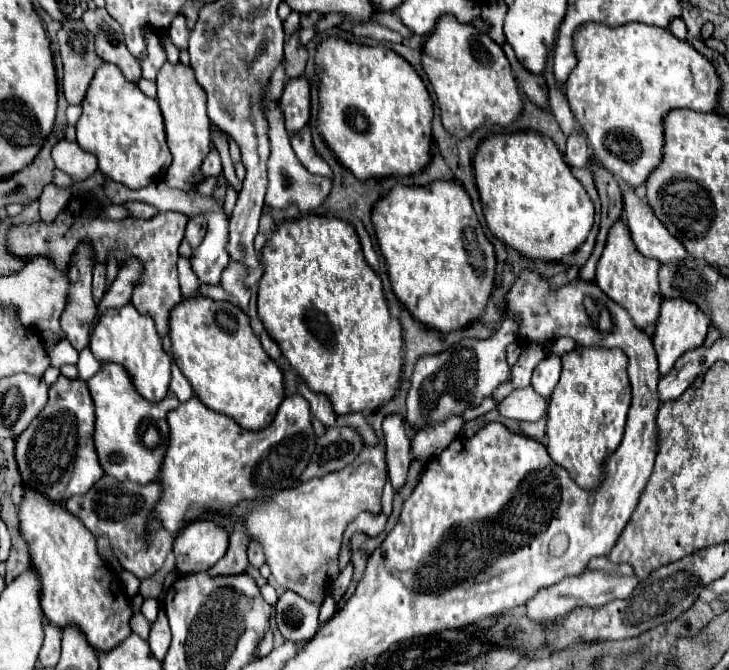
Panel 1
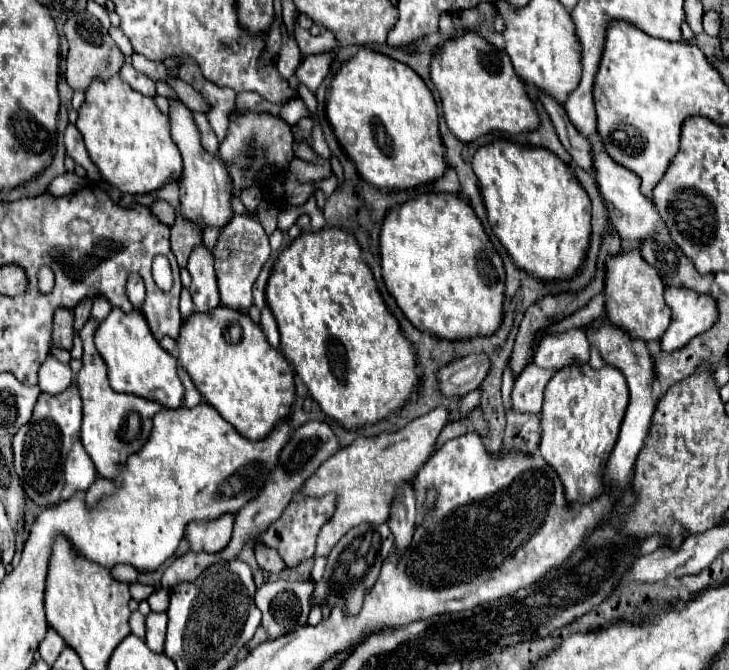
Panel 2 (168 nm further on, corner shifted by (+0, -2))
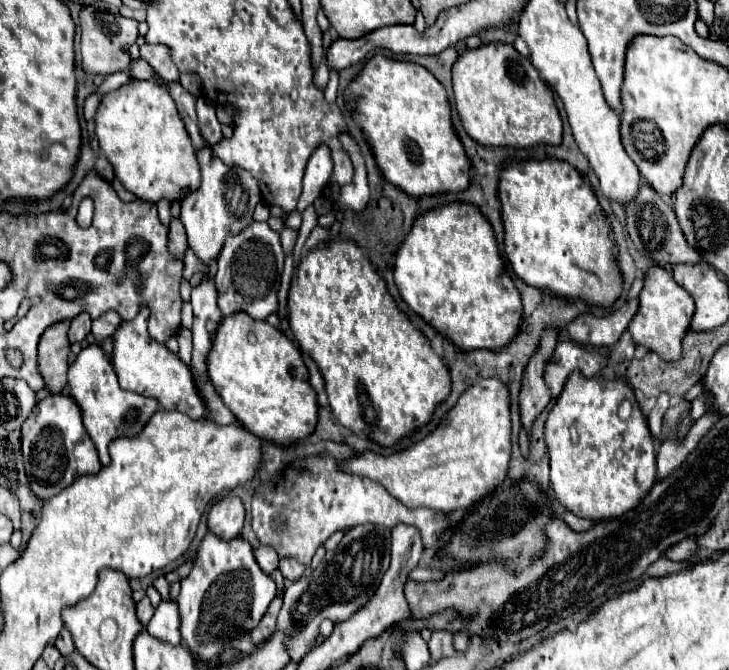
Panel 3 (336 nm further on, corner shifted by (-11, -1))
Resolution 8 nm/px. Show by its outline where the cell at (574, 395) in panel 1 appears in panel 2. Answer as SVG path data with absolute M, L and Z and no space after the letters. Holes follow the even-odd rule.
M570 364L556 370L548 382L542 408L540 452L558 472L568 502L590 502L602 494L602 474L616 446L628 398L624 374L610 364L600 370L588 364Z

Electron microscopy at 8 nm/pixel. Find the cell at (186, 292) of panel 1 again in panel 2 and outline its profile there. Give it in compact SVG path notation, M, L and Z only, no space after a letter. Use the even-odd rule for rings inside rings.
M182 290L182 294L180 294L180 314L182 314L182 318L186 320L192 312L194 312L194 306L192 306L190 290Z

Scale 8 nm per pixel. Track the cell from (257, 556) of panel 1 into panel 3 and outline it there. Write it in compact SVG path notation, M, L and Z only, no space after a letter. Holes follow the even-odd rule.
M281 559L281 563L279 563L279 571L283 573L285 579L289 579L289 581L297 581L297 579L303 575L305 567L303 567L301 563L297 563L295 559Z

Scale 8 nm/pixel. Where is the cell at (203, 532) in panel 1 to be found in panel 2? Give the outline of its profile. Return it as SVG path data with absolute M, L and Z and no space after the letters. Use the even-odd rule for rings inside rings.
M226 514L212 522L192 522L186 526L186 540L192 552L214 554L228 546L232 538L234 516Z

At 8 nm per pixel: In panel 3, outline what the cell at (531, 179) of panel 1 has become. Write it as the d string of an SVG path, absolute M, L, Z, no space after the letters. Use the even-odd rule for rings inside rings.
M561 159L511 161L501 171L499 201L505 225L505 255L519 279L557 297L583 299L585 303L597 307L611 307L619 299L623 281L611 239L611 225L603 215L595 191L575 167Z

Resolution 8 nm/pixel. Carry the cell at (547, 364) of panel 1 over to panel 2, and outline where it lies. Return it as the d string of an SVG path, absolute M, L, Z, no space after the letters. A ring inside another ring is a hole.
M582 328L566 334L548 336L542 340L534 354L534 364L546 370L560 370L568 362L588 362L588 338Z

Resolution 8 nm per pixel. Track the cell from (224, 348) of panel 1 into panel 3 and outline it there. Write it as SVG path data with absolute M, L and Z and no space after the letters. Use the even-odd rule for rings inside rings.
M247 313L225 317L207 357L207 371L223 403L255 437L289 447L315 431L319 405L303 355L289 337L267 321L255 321Z

